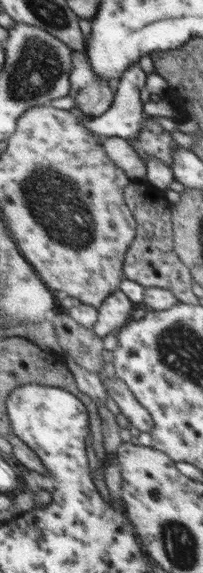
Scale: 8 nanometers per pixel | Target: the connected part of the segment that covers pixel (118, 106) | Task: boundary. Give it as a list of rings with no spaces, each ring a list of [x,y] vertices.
[[[139,62],[128,65],[127,69],[123,70],[122,76],[115,83],[115,99],[111,104],[111,107],[102,113],[99,117],[92,119],[77,118],[79,124],[85,127],[88,131],[91,131],[93,135],[103,137],[120,137],[127,141],[134,140],[144,126],[146,116],[144,113],[144,103],[139,98],[141,89],[145,87],[145,80],[147,79],[148,73],[145,73]]]

